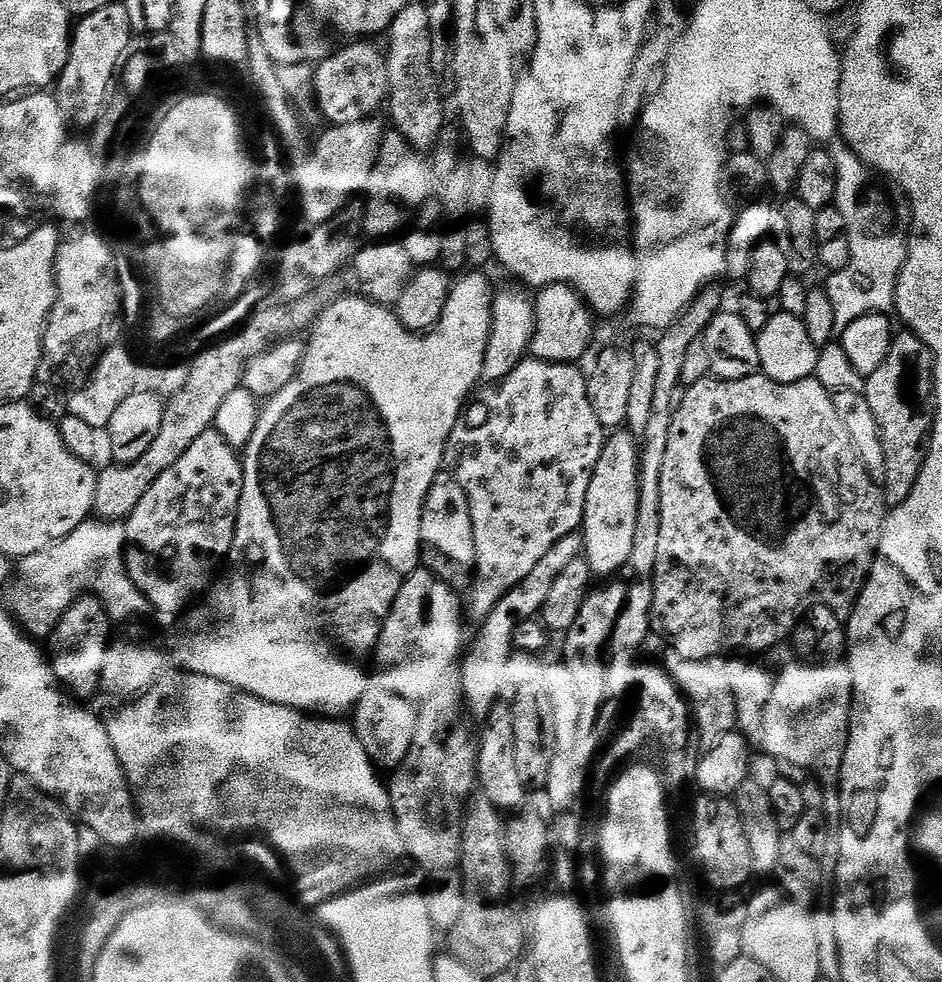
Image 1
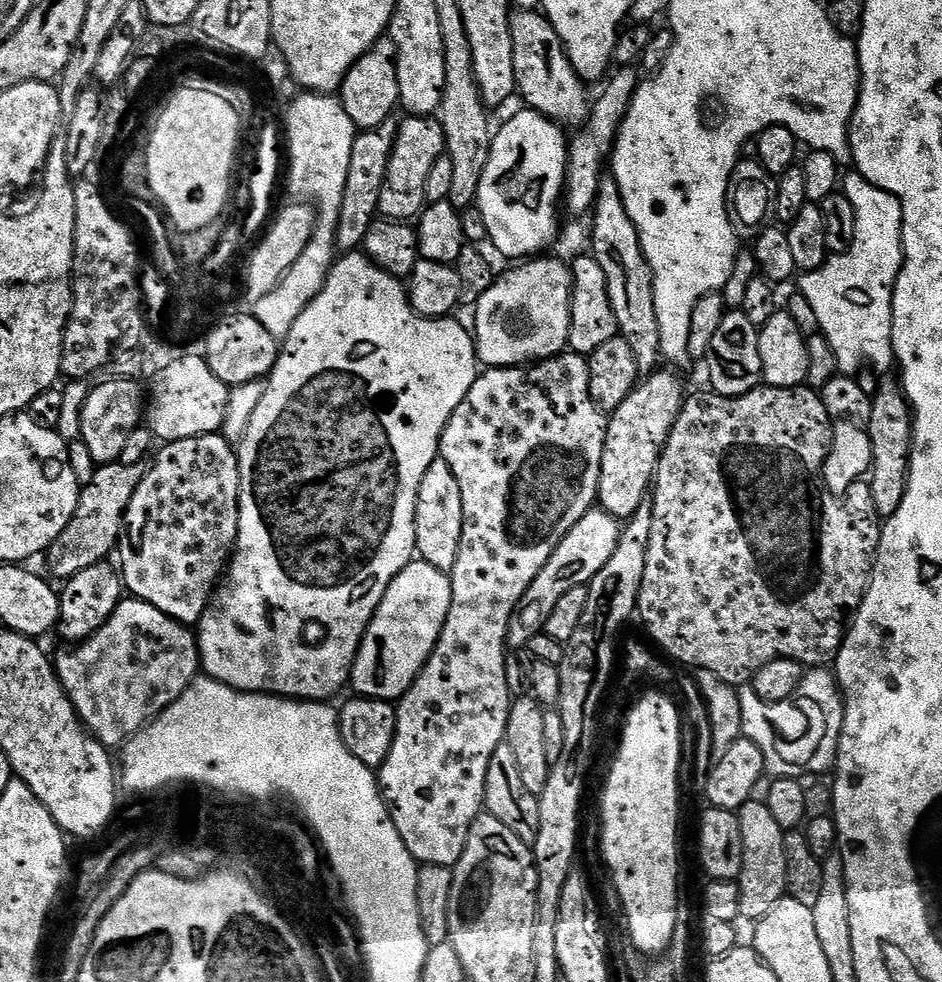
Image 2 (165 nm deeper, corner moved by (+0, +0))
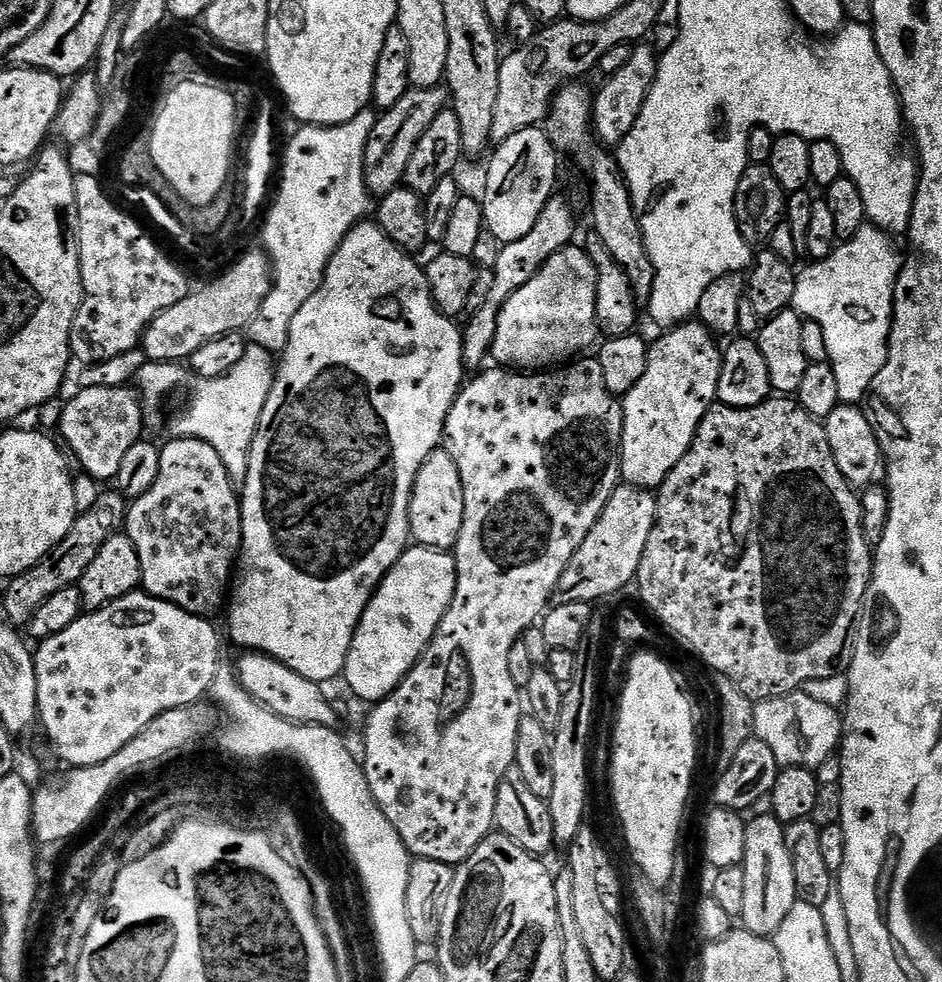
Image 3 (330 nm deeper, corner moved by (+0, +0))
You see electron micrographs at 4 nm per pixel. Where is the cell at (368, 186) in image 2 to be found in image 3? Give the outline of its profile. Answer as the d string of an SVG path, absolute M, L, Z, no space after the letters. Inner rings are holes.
M409 87L408 93L396 105L383 109L377 115L376 125L374 130L370 130L364 155L364 181L369 197L385 196L390 194L390 190L403 185L406 165L410 162L410 154L414 154L414 146L418 146L418 138L426 134L426 126L430 126L430 122L434 122L434 118L438 118L438 114L445 111L449 104L447 87Z

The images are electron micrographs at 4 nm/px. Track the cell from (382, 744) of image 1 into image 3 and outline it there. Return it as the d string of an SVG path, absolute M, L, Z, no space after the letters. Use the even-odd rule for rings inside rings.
M245 653L236 665L237 679L252 699L270 709L284 720L299 724L316 724L324 728L339 727L338 718L331 704L322 699L321 685L310 682L300 674L295 674L284 663L280 663L264 653Z

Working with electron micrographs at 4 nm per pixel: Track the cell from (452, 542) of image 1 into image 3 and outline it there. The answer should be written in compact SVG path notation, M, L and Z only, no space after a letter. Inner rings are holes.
M431 452L422 462L412 487L408 507L408 531L411 539L421 548L455 549L458 534L462 534L462 518L466 514L466 498L458 466L448 452Z

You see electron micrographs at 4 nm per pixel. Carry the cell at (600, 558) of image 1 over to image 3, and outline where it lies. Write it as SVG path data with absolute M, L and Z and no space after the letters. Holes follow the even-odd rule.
M699 322L677 324L667 329L648 349L646 374L638 381L638 386L622 398L624 421L620 435L620 478L625 485L634 488L659 489L664 479L682 462L696 437L702 418L717 403L718 382L722 370L722 348L717 337Z

